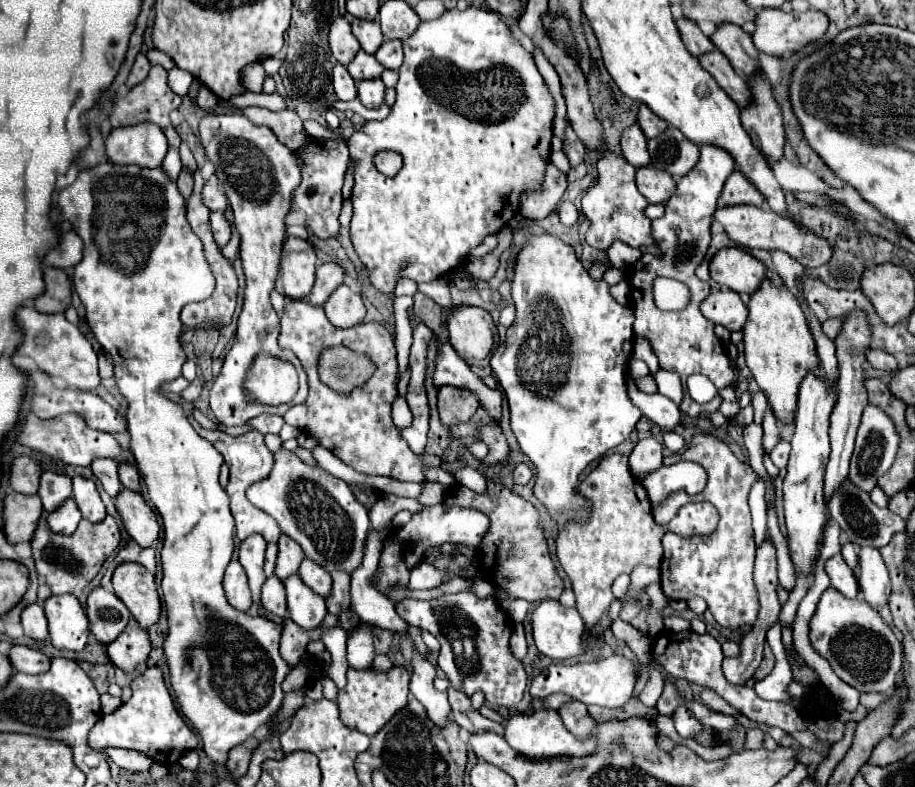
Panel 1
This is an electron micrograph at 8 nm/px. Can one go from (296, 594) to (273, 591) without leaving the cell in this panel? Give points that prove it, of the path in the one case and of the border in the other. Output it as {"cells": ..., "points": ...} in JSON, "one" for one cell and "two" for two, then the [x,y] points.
{"cells":"two","points":[[283,581],[283,585],[285,586],[286,591],[288,616]]}

